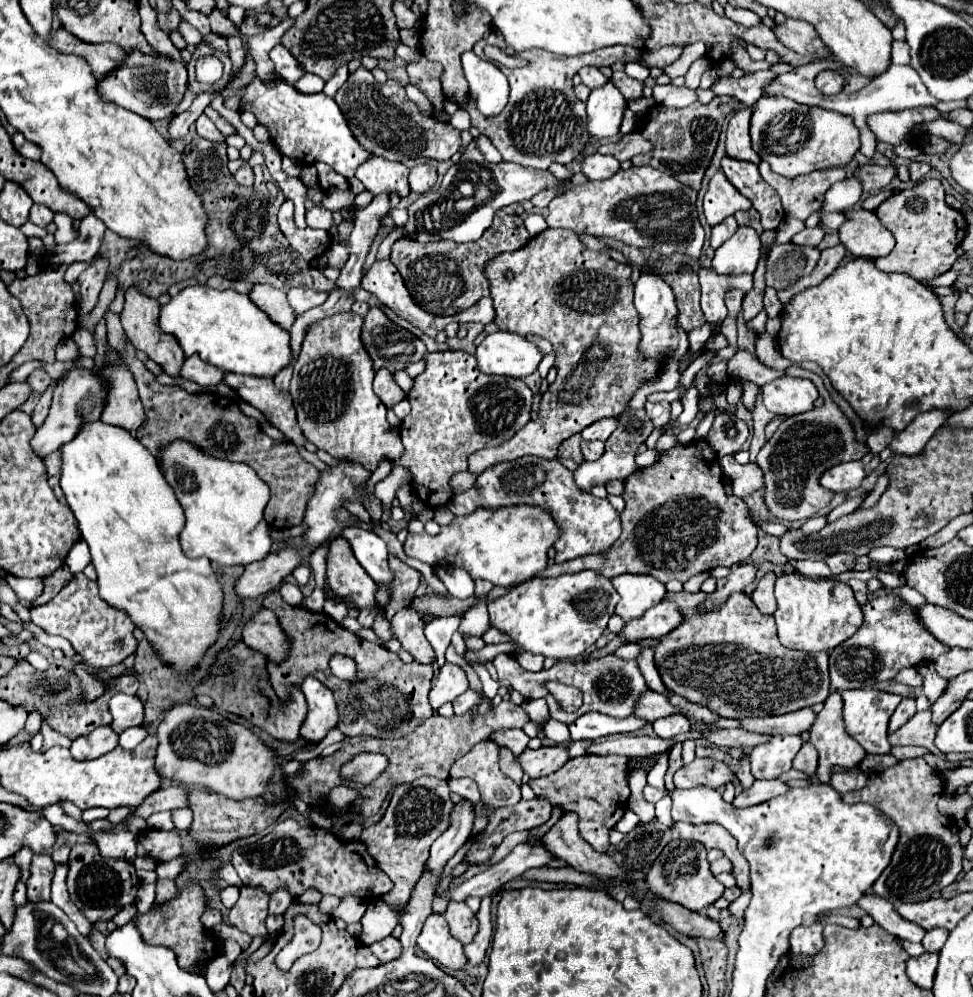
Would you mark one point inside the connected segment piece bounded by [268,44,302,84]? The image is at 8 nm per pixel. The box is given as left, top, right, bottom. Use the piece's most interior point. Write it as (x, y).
(285, 64)

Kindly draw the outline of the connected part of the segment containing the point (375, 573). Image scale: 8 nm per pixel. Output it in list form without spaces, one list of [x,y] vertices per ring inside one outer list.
[[[352,526],[342,532],[342,538],[350,542],[356,560],[376,584],[390,584],[394,580],[394,574],[388,566],[386,542],[378,534]]]

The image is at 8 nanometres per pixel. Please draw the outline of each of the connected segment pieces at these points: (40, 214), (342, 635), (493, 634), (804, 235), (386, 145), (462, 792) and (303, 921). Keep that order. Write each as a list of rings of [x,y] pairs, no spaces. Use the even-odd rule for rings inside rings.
[[[34,204],[30,208],[30,222],[36,224],[36,226],[44,228],[44,226],[48,226],[52,222],[52,218],[54,218],[54,212],[48,210],[44,204]]]
[[[278,590],[270,592],[264,600],[264,608],[276,612],[284,632],[292,636],[292,658],[288,658],[280,668],[272,668],[270,682],[280,700],[290,700],[290,690],[300,688],[304,678],[314,676],[324,686],[332,690],[336,702],[340,702],[340,724],[338,728],[348,736],[372,736],[372,738],[404,738],[414,728],[422,726],[432,714],[432,706],[428,702],[430,680],[434,676],[432,666],[422,666],[416,662],[404,664],[394,652],[368,642],[338,622],[334,622],[328,614],[310,612],[302,606],[290,606],[282,600]],[[344,654],[356,662],[356,676],[352,680],[340,680],[332,676],[328,662],[332,656]]]
[[[492,626],[488,628],[488,632],[484,632],[482,640],[484,640],[486,644],[500,644],[500,642],[512,642],[512,638],[510,638],[510,636],[506,636],[504,632],[500,632],[500,630],[492,628]]]
[[[816,226],[816,228],[804,228],[802,232],[798,232],[792,238],[792,242],[798,246],[816,246],[822,238],[824,238],[824,228]]]
[[[360,66],[348,76],[344,86],[336,92],[334,100],[346,116],[354,136],[360,138],[360,144],[364,144],[364,148],[368,148],[374,156],[398,162],[410,158],[450,160],[452,154],[460,150],[460,130],[438,122],[434,116],[420,114],[420,108],[408,100],[404,86],[396,78],[388,78],[384,84],[380,84],[364,66]]]
[[[448,778],[447,784],[451,790],[463,798],[470,800],[474,805],[481,801],[481,794],[477,791],[476,783],[470,778]]]
[[[298,916],[294,924],[293,938],[278,952],[276,966],[284,972],[290,970],[294,960],[298,960],[308,952],[314,952],[320,946],[320,936],[322,936],[320,926],[312,924],[306,916]]]

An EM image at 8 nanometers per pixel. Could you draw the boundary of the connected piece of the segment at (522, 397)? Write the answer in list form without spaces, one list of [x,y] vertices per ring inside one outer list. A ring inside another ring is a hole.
[[[450,350],[426,354],[426,370],[416,376],[408,402],[412,410],[400,424],[404,454],[392,466],[402,466],[410,472],[416,496],[426,506],[440,508],[454,496],[448,480],[452,474],[468,470],[468,456],[472,452],[498,446],[528,424],[532,392],[522,380],[488,376],[478,370],[474,356]]]

